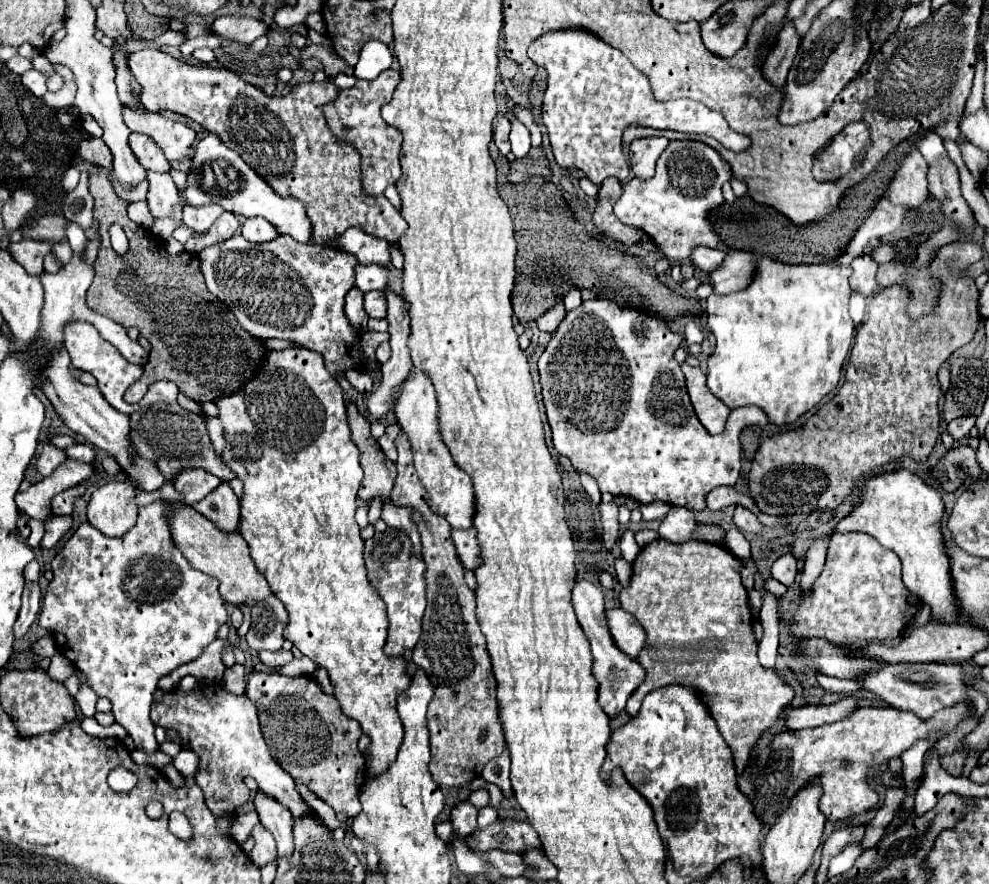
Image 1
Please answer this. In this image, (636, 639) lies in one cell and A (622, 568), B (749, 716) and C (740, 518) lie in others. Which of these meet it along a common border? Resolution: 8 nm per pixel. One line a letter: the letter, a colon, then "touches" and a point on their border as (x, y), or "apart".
A: apart
B: touches (640, 626)
C: apart

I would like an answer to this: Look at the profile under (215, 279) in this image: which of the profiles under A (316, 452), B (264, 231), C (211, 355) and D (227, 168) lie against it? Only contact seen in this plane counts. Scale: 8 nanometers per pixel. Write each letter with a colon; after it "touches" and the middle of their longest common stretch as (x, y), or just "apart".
A: touches (322, 356)
B: touches (257, 242)
C: touches (224, 302)
D: touches (296, 240)

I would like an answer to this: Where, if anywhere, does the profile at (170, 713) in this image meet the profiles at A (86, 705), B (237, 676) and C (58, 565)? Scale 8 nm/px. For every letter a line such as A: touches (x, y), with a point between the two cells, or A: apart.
A: apart
B: touches (231, 692)
C: touches (149, 714)

